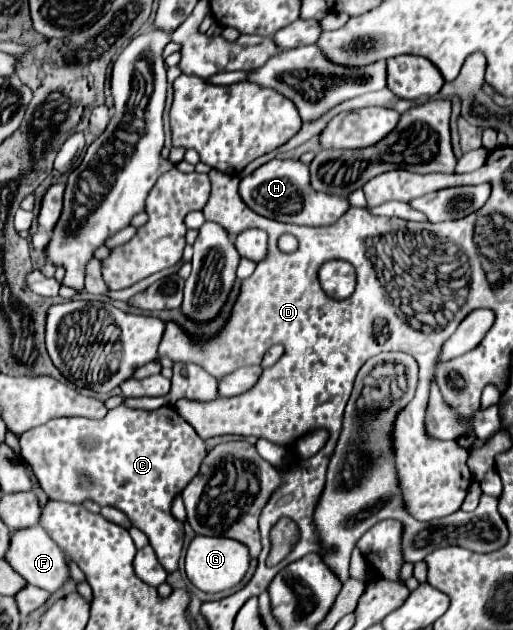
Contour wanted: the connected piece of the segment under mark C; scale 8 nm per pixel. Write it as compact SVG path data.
M125 404L107 412L103 420L89 418L53 418L43 426L31 428L19 436L21 454L33 468L41 488L49 500L83 504L85 500L97 502L99 506L113 506L125 512L135 528L147 534L161 566L167 572L177 570L177 562L183 548L183 522L171 516L171 502L181 490L197 476L203 458L207 456L205 442L195 436L191 424L183 424L179 414L171 406L157 410L135 410Z

